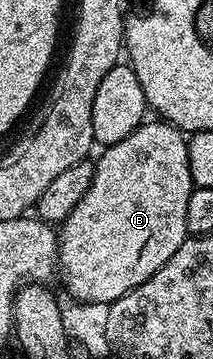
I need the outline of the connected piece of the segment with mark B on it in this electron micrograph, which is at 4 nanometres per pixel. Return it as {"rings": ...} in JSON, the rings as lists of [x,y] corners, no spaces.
{"rings":[[[142,122],[134,132],[127,134],[127,138],[123,138],[123,142],[108,145],[102,151],[105,153],[99,158],[96,157],[91,190],[87,190],[87,194],[83,194],[83,202],[79,202],[79,206],[75,206],[75,210],[71,210],[69,217],[61,221],[59,225],[59,235],[57,237],[59,280],[61,276],[66,290],[73,295],[71,297],[74,301],[83,304],[101,303],[110,305],[114,300],[123,298],[123,294],[127,294],[131,290],[135,290],[135,286],[147,282],[147,278],[151,278],[151,274],[155,274],[155,270],[162,268],[167,262],[167,258],[171,258],[171,254],[175,254],[175,250],[179,250],[181,243],[187,239],[187,198],[191,198],[194,190],[191,182],[191,166],[187,166],[187,146],[189,142],[186,133],[175,127],[174,124],[168,122],[149,123]]]}

